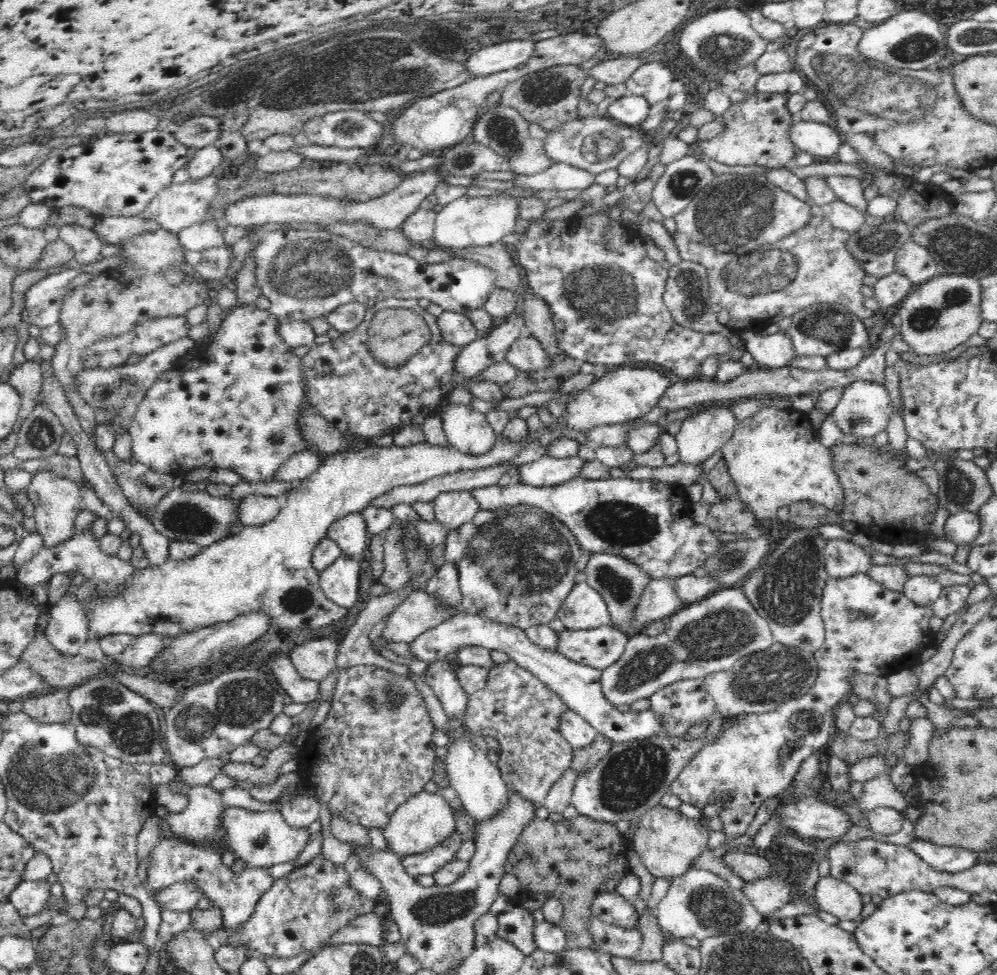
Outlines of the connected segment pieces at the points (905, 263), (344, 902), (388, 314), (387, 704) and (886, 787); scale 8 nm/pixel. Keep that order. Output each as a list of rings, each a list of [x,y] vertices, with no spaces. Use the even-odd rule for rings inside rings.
[[[911,240],[896,252],[896,271],[908,278],[914,288],[939,275],[938,268],[928,249]]]
[[[320,854],[288,876],[274,880],[270,890],[260,897],[252,916],[237,929],[222,927],[209,933],[224,945],[238,947],[243,944],[266,956],[292,958],[313,951],[356,917],[372,912],[377,904],[376,900],[360,896],[354,890],[350,875],[344,864],[335,865]]]
[[[386,308],[374,314],[368,328],[369,339],[367,342],[370,354],[380,364],[394,367],[405,364],[414,353],[428,344],[431,339],[431,330],[425,319],[410,308]]]
[[[359,664],[355,667],[348,667],[338,675],[335,692],[331,700],[331,708],[326,720],[320,726],[311,729],[309,734],[300,743],[299,752],[295,756],[299,763],[297,770],[299,777],[298,786],[313,790],[318,795],[318,799],[327,804],[331,814],[335,813],[342,816],[346,821],[352,824],[361,824],[367,829],[383,829],[388,824],[390,816],[395,812],[396,807],[407,802],[408,798],[412,798],[412,796],[423,792],[426,784],[434,777],[437,747],[432,741],[432,735],[435,726],[428,714],[428,710],[426,710],[424,698],[408,676],[394,673],[391,670],[374,664]]]
[[[882,774],[878,778],[864,782],[864,794],[858,804],[854,804],[859,812],[870,812],[882,806],[904,811],[911,803],[906,800],[905,794],[898,792],[892,784],[889,774]]]

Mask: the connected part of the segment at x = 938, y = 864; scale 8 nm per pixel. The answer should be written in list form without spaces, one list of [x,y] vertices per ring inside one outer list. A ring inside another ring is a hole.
[[[917,838],[908,844],[908,848],[920,856],[933,870],[958,873],[976,865],[975,852],[959,847],[937,846],[933,842]]]

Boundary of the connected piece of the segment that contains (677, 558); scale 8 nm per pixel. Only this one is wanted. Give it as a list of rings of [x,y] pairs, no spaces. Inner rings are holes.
[[[576,477],[556,486],[532,486],[524,483],[511,483],[502,488],[497,484],[470,490],[482,510],[498,510],[504,506],[528,504],[548,513],[553,519],[563,523],[577,538],[584,550],[593,553],[615,554],[637,564],[650,578],[680,578],[700,568],[704,561],[715,555],[727,542],[719,541],[708,524],[696,524],[691,517],[693,503],[684,494],[682,486],[672,486],[656,479],[612,478],[588,480]]]

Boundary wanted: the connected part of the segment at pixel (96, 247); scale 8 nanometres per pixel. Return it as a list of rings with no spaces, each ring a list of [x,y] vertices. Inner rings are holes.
[[[77,224],[61,226],[60,239],[73,249],[74,262],[79,267],[96,263],[101,258],[101,236],[93,227],[86,228]]]

